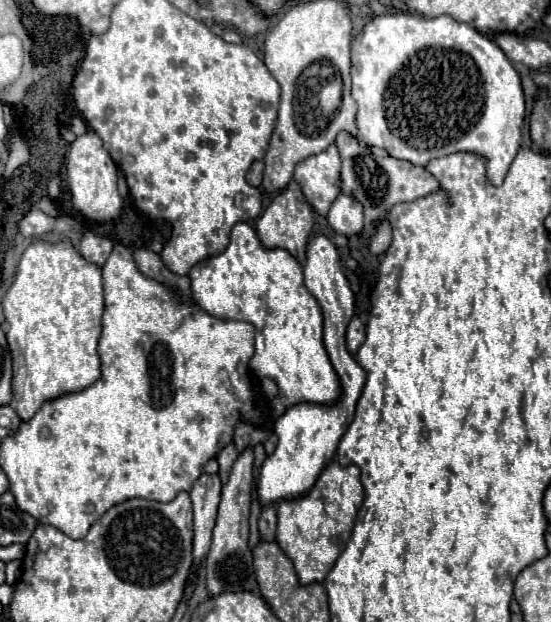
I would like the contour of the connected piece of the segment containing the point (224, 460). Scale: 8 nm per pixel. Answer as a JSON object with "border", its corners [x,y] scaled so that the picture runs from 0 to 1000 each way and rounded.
{"border":[[[419,711],[416,717],[408,717],[408,720],[394,730],[394,743],[397,743],[397,749],[401,749],[397,762],[401,762],[405,778],[408,778],[408,772],[412,772],[412,765],[416,765],[416,756],[419,756],[419,749],[423,749],[423,743],[426,743],[430,733],[434,733],[434,727],[430,727],[430,720],[426,720],[423,711]]]}

